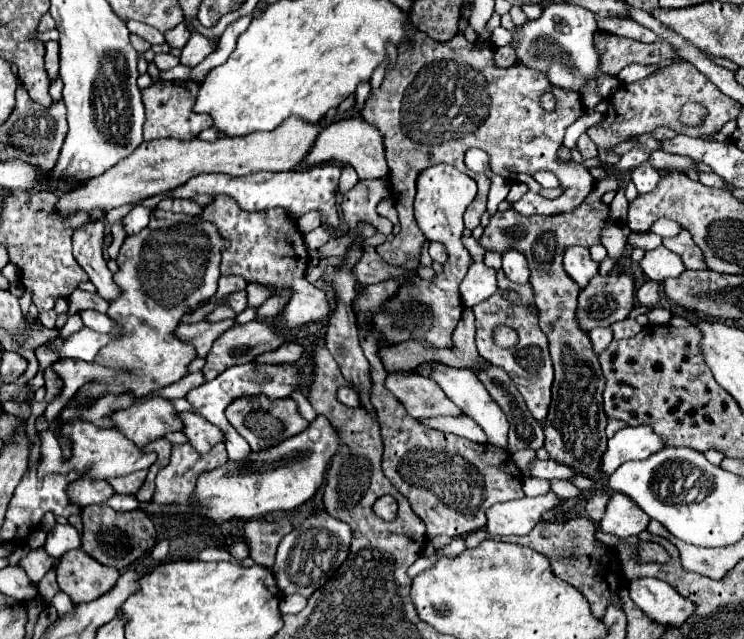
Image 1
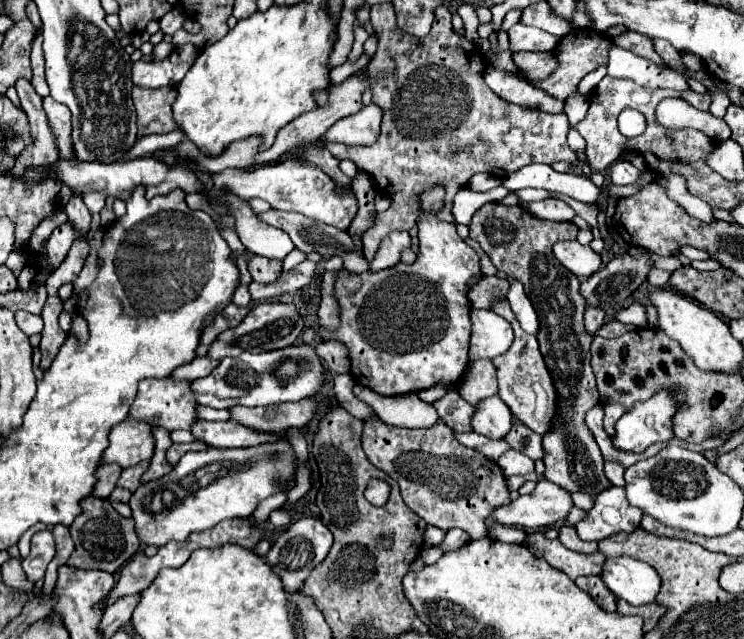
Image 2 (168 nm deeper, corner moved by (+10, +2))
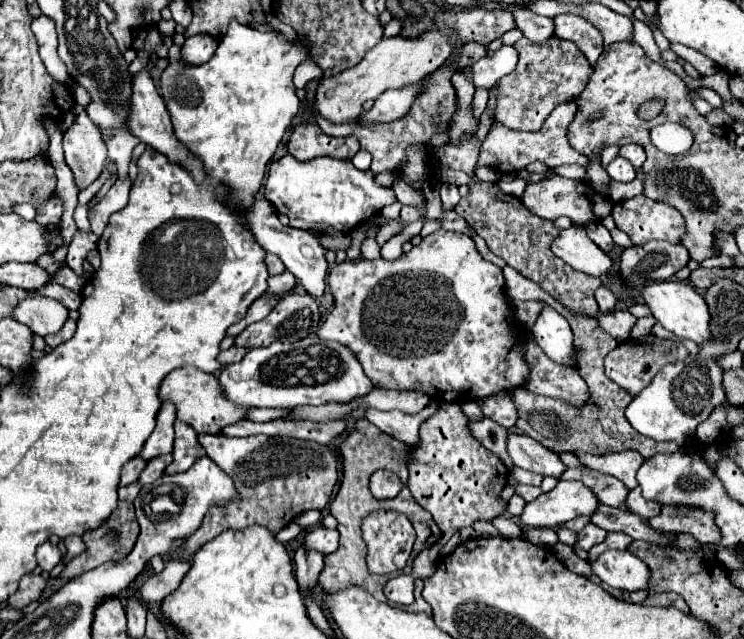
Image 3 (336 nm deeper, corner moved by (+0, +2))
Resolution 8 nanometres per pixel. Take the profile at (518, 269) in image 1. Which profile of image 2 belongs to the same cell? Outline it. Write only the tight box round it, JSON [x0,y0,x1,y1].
[507,278,539,334]

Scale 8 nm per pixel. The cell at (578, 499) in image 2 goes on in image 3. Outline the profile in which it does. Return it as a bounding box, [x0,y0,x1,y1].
[591,504,675,548]

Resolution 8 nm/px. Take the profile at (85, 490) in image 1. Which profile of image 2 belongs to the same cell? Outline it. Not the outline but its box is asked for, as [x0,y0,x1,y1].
[93,464,121,498]

